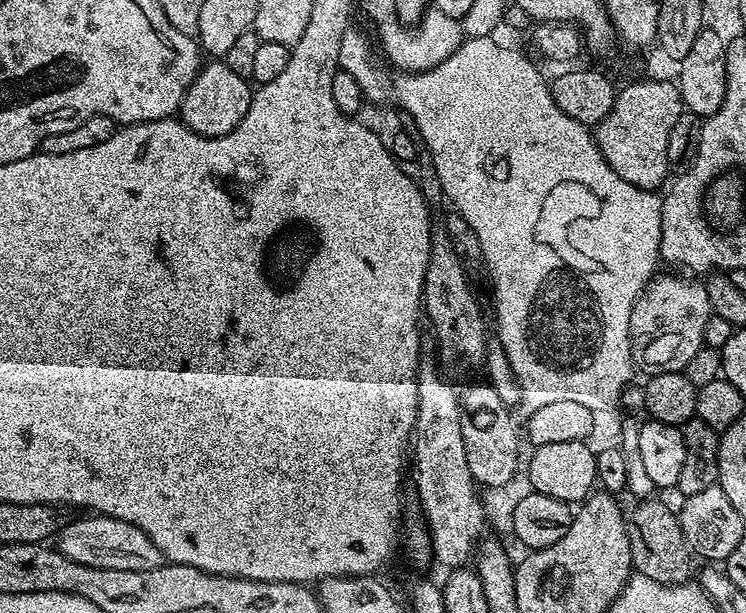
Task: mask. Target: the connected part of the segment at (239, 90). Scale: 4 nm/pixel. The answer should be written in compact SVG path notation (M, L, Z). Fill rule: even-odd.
M209 59L184 92L179 119L191 132L197 132L200 136L225 136L235 130L242 118L246 118L253 91L253 85L245 77L234 74L234 70L230 70L223 59Z

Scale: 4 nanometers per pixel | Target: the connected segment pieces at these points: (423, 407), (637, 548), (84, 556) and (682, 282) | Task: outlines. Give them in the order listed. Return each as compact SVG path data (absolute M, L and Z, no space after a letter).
M430 354L420 359L418 372L418 410L412 443L412 463L416 470L416 490L424 512L424 522L432 540L433 559L456 569L473 557L484 530L486 516L478 500L478 486L466 462L459 391L439 369Z
M646 498L628 516L628 532L633 569L644 577L663 584L685 584L691 579L691 548L682 534L679 515L657 498Z
M89 515L89 520L73 519L58 533L58 551L74 563L90 567L110 567L111 570L150 570L162 563L158 546L138 526L122 522L113 516Z
M661 274L653 275L652 279L644 286L644 291L640 293L640 297L636 300L636 305L632 308L630 314L630 330L628 336L632 340L632 363L637 369L645 368L645 373L655 374L657 372L683 372L684 367L690 362L690 358L694 358L694 354L698 354L698 350L705 347L704 331L706 330L706 322L713 316L712 307L710 306L710 298L706 294L704 284L698 282L695 284L695 279L689 278L684 274L672 274L676 276L660 276Z

